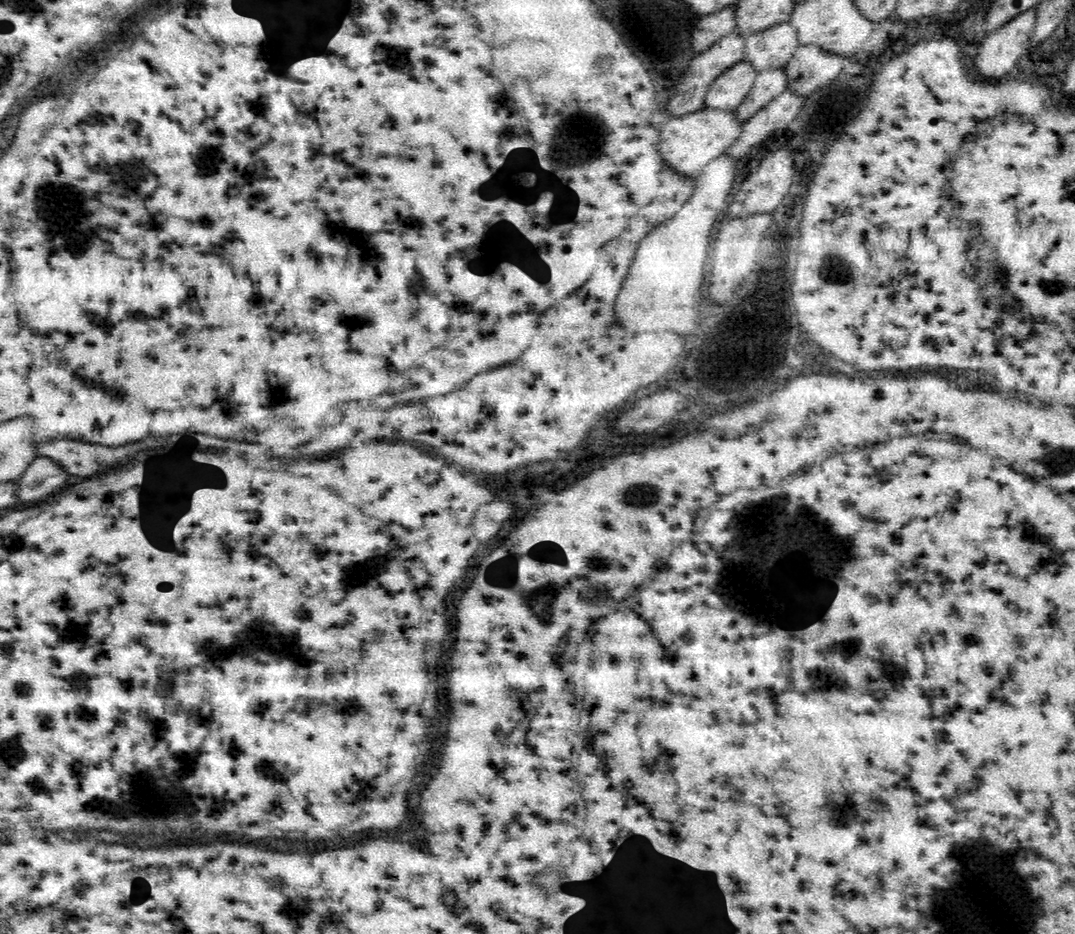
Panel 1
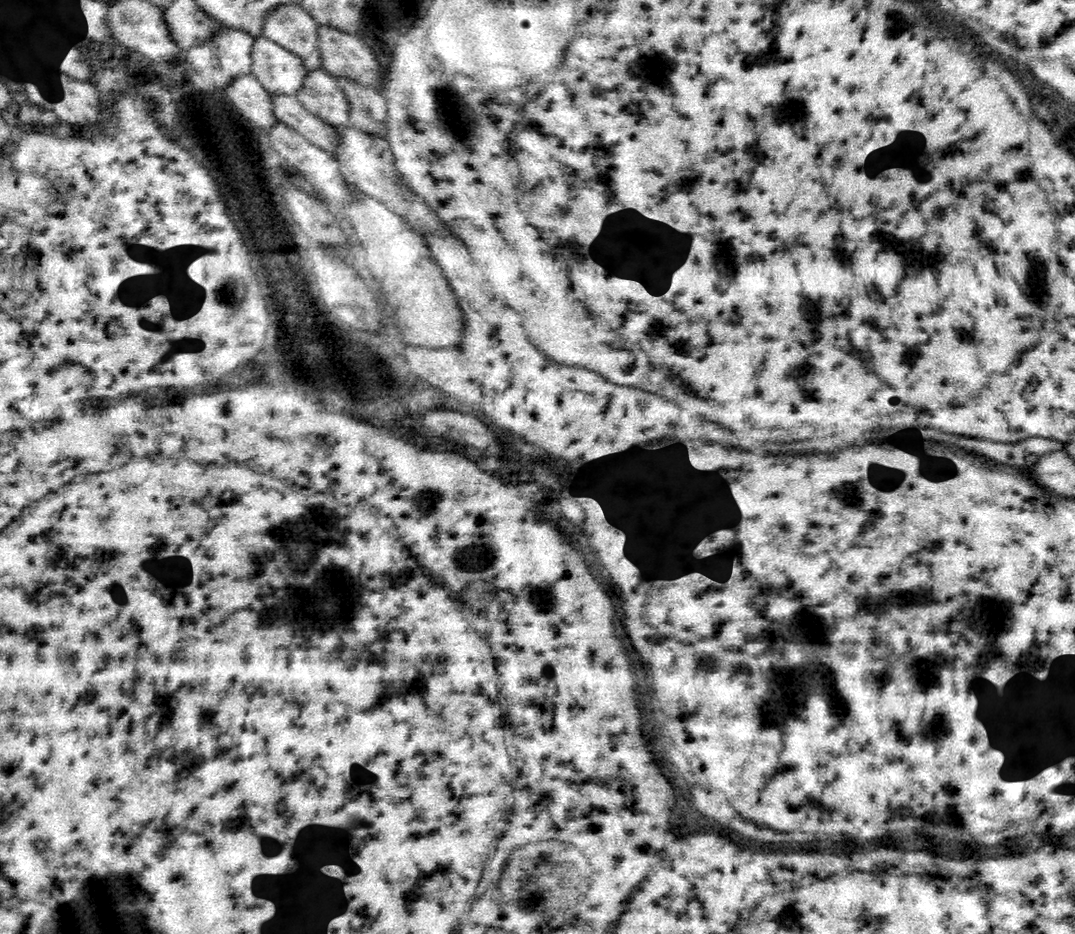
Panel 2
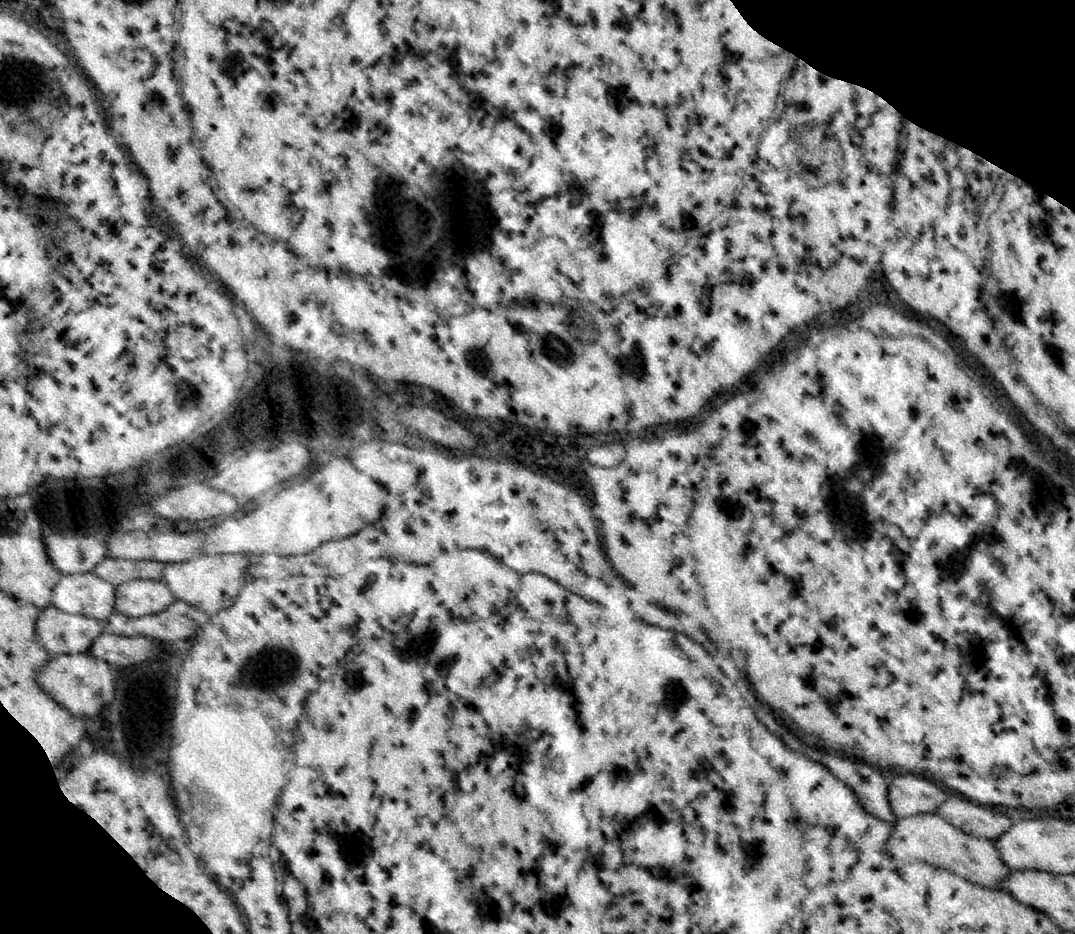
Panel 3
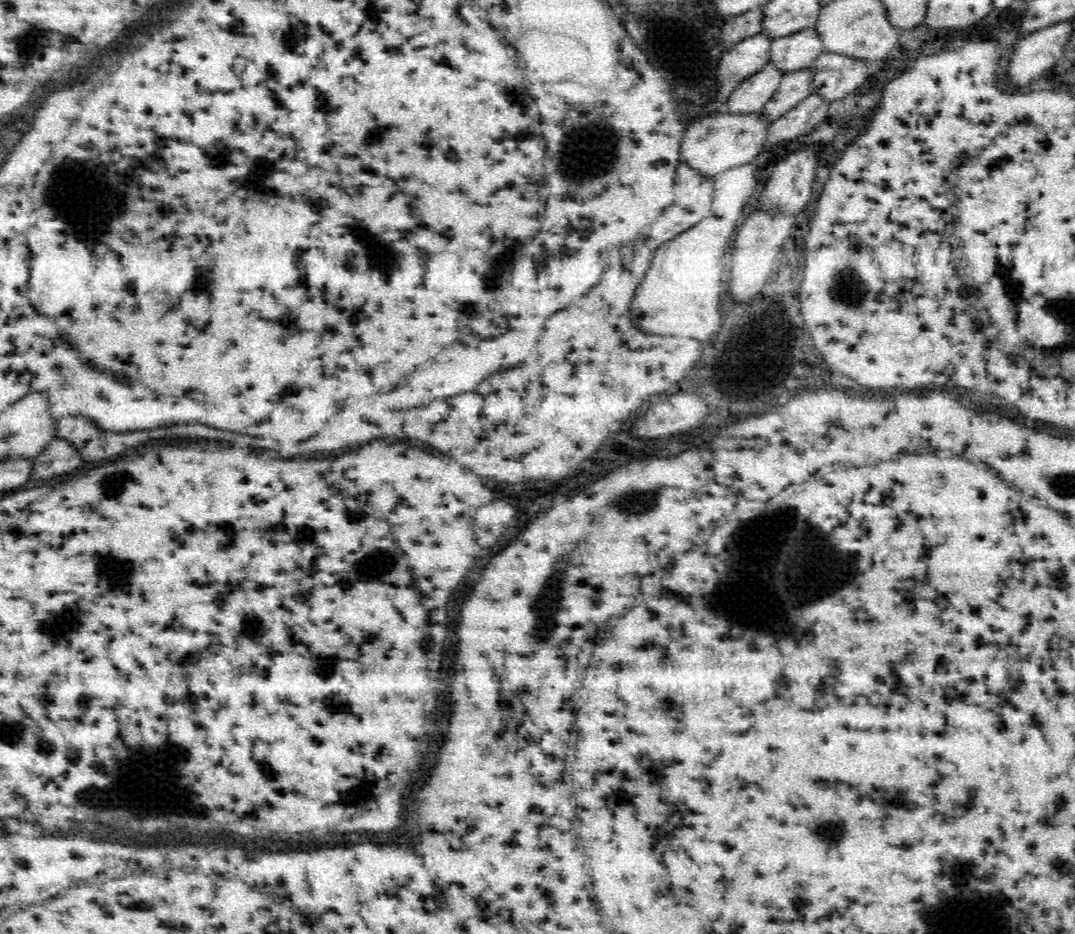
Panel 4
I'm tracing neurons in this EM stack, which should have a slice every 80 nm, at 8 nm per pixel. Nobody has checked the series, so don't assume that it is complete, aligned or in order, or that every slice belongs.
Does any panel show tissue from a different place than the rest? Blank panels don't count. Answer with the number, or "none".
none

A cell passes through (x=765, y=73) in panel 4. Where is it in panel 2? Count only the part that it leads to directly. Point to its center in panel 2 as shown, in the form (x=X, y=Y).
(x=319, y=93)

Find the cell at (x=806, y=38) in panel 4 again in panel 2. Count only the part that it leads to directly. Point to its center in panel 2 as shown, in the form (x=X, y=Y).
(x=279, y=72)

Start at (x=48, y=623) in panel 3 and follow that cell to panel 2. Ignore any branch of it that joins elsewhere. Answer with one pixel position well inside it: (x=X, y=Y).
(x=289, y=25)

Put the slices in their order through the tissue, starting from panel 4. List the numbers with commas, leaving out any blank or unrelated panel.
4, 1, 3, 2

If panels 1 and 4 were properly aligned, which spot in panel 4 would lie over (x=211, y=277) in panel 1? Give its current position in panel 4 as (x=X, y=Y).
(x=224, y=270)

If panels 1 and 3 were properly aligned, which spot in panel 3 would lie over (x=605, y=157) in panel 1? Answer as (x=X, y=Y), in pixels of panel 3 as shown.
(x=272, y=636)

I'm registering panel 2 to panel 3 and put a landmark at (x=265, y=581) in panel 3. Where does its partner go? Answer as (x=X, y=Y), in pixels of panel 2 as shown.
(x=404, y=188)

